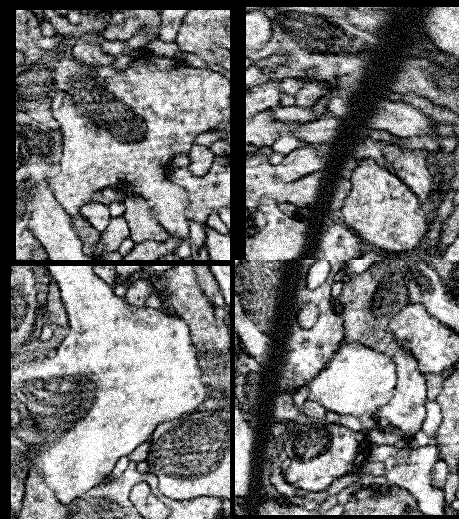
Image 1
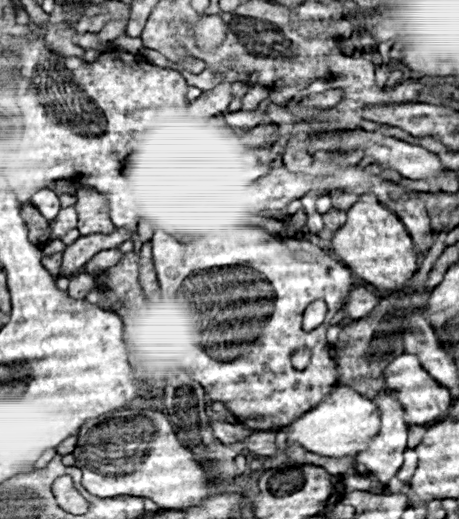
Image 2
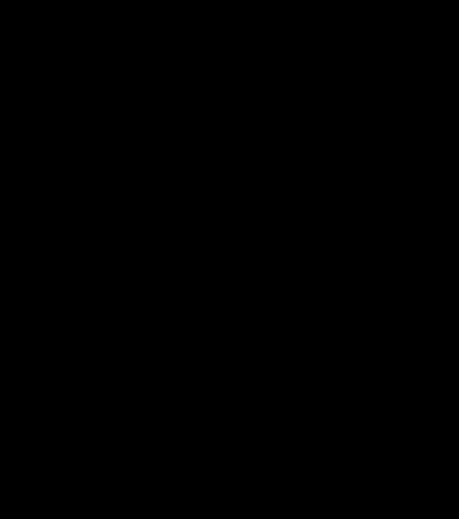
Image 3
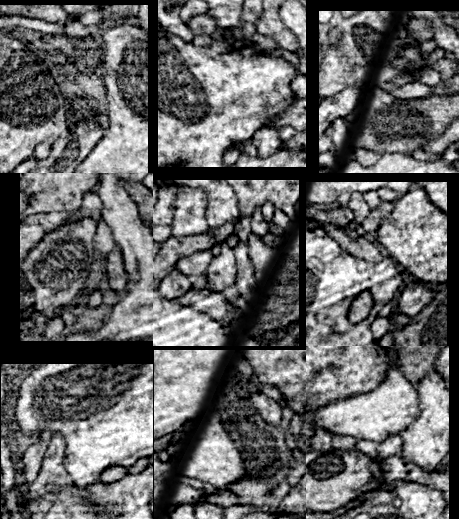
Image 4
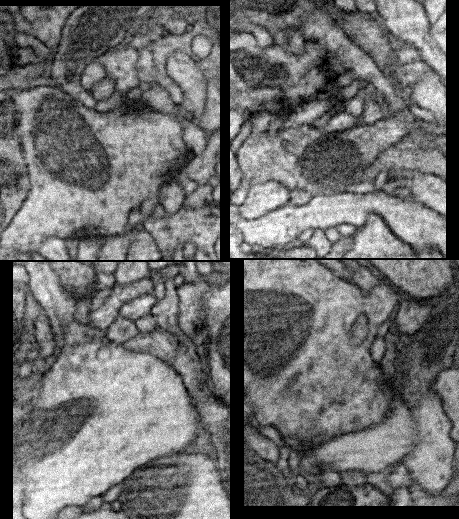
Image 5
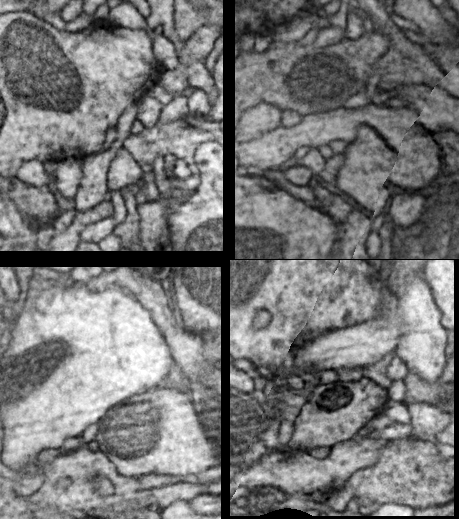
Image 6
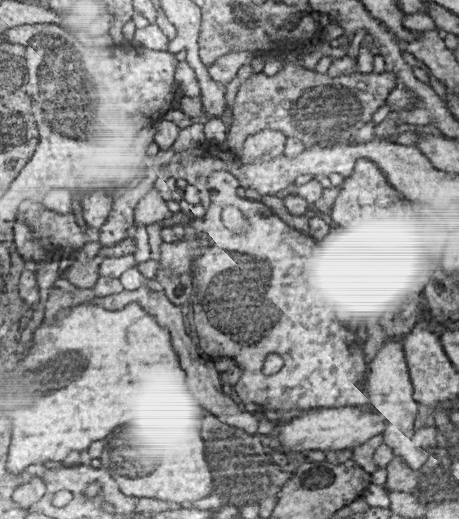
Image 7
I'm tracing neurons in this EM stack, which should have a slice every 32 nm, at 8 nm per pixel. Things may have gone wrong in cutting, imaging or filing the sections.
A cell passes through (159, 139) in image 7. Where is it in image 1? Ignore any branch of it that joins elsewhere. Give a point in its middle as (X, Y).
(200, 159)

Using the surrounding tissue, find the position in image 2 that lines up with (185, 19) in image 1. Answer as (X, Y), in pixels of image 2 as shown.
(152, 16)

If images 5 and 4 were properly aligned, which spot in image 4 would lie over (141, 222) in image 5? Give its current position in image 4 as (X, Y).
(234, 161)

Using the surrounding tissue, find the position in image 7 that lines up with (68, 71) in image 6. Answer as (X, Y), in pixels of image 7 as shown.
(88, 87)

